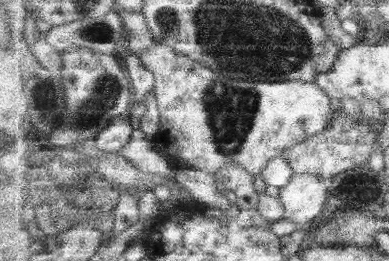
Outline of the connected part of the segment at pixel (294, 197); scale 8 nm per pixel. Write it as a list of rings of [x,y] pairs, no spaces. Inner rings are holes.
[[[292,170],[290,182],[284,188],[278,188],[277,196],[284,207],[283,218],[291,220],[298,229],[308,226],[326,208],[332,182],[336,188],[340,182],[338,174],[324,180],[316,174],[296,174]]]

